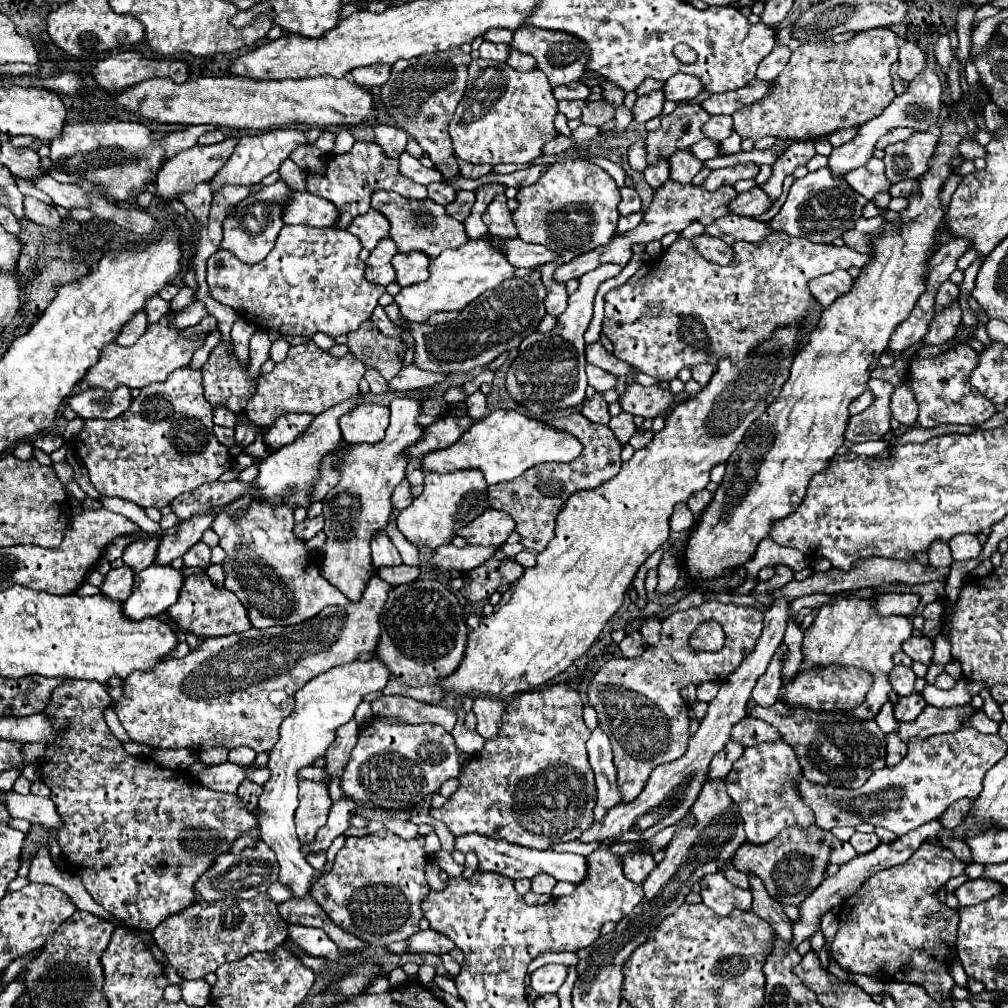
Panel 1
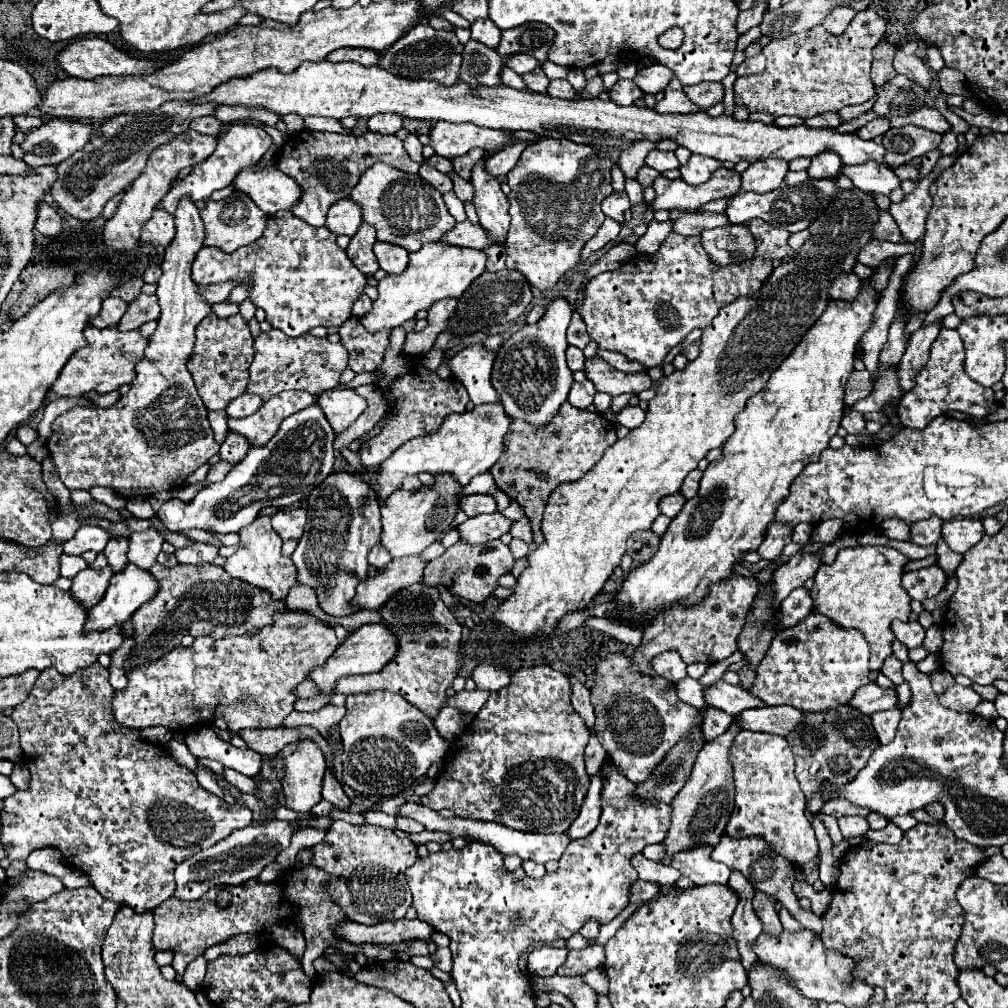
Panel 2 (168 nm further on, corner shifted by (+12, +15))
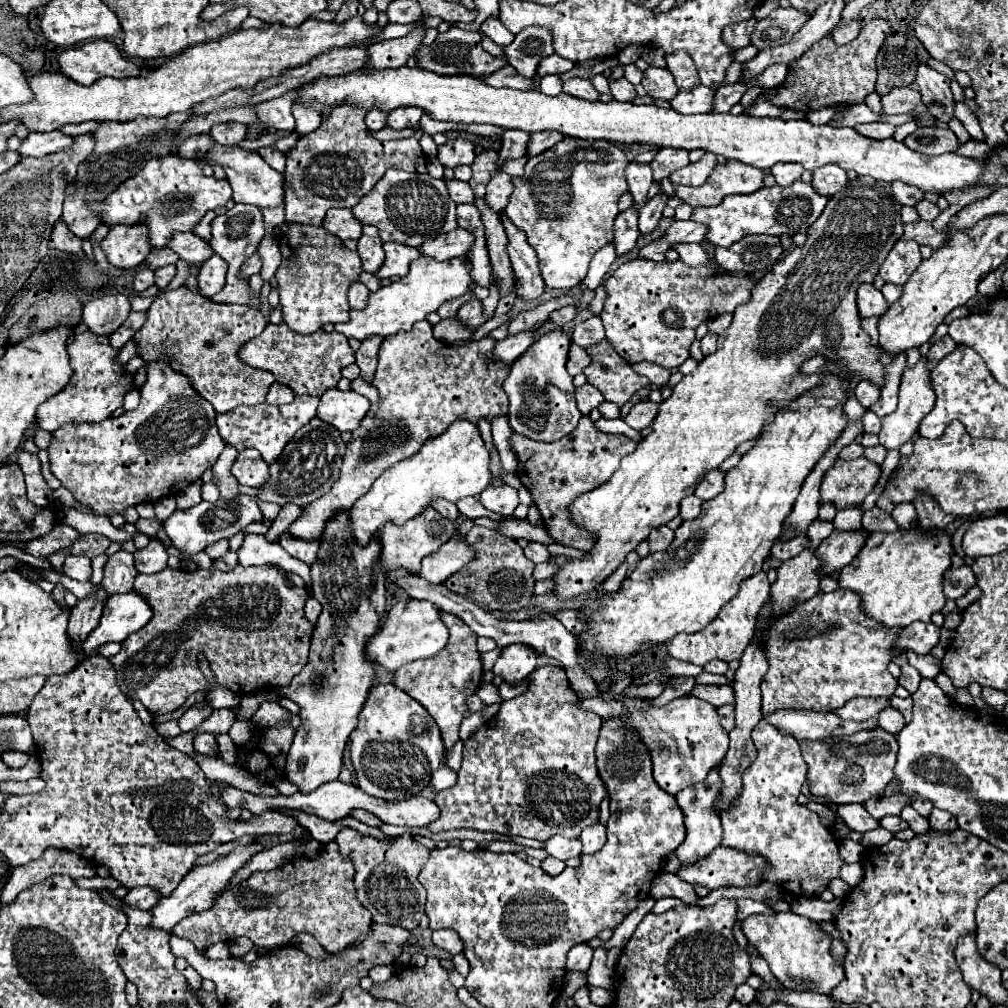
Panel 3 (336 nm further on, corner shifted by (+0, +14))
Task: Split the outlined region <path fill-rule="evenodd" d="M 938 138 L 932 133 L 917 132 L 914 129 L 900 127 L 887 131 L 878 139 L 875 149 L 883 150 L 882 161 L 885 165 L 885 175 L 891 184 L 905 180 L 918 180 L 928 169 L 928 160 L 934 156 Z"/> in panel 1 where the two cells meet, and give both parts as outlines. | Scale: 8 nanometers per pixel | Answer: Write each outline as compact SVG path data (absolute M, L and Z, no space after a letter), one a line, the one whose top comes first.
M907 127L891 129L890 131L887 131L885 135L883 135L883 137L880 137L880 139L878 139L875 149L883 150L893 143L906 141L906 139L913 137L916 132L917 131L915 131L914 129Z
M928 131L916 132L906 141L893 143L883 149L882 161L890 183L918 180L928 169L928 160L934 156L938 138Z

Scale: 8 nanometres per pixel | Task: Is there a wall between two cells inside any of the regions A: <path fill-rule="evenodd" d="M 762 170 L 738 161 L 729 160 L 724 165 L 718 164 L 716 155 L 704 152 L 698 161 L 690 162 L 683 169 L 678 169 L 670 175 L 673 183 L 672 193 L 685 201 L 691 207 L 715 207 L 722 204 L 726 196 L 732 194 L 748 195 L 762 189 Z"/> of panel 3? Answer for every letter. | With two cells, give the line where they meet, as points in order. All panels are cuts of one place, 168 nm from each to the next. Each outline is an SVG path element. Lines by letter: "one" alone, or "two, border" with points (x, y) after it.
A: two, border (718, 164), (710, 173), (710, 176), (697, 186), (673, 184)

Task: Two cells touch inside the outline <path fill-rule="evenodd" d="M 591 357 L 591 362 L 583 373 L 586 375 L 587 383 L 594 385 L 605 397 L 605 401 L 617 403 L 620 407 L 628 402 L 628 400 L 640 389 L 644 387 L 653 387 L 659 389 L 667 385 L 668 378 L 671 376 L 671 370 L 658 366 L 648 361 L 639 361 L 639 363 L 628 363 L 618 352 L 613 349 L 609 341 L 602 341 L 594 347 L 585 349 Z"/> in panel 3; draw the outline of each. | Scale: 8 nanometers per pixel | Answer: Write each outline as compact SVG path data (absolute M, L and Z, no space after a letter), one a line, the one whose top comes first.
M602 341L585 350L590 355L591 362L583 373L587 383L602 392L605 401L612 401L623 407L637 391L651 387L648 378L637 375L631 368L631 363L618 355L609 341Z
M639 361L639 363L631 364L631 368L637 375L648 378L651 386L659 389L667 385L668 378L671 376L671 370L658 366L648 361Z

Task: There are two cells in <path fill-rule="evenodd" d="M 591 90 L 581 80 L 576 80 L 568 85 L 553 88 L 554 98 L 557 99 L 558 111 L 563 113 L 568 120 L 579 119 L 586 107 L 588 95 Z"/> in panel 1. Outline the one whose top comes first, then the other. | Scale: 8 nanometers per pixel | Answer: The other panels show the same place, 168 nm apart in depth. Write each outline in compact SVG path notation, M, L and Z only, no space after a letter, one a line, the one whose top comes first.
M576 80L568 85L553 88L553 95L557 101L563 100L587 100L591 90L581 80Z
M563 100L557 101L557 105L558 111L563 113L568 120L575 120L579 119L587 102L586 100Z

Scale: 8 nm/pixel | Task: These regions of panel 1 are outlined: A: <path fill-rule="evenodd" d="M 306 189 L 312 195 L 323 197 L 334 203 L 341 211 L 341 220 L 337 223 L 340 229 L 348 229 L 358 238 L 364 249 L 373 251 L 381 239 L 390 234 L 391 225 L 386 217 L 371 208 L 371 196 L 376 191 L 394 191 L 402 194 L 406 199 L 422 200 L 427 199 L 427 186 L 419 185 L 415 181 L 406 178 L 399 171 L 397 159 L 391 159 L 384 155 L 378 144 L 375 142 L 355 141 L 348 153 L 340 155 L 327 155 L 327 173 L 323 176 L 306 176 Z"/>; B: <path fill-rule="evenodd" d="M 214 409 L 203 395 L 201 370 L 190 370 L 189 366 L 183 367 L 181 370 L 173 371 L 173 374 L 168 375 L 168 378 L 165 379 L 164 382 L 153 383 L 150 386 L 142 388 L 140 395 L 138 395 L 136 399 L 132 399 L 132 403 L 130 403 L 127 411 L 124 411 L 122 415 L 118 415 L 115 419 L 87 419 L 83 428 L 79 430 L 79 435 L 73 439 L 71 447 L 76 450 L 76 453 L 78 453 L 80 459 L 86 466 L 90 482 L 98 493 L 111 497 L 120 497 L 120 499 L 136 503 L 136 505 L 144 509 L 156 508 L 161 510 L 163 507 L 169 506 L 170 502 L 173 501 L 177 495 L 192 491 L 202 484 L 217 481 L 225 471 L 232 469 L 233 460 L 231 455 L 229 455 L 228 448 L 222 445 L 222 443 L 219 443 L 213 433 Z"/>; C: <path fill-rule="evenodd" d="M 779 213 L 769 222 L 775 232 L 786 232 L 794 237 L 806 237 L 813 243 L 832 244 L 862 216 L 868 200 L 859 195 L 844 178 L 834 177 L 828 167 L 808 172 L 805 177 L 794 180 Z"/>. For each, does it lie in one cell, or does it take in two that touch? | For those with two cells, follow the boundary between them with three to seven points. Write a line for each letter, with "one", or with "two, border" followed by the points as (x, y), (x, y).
A: two, border (370, 207), (365, 213), (355, 217), (347, 225), (347, 228)
B: one
C: one

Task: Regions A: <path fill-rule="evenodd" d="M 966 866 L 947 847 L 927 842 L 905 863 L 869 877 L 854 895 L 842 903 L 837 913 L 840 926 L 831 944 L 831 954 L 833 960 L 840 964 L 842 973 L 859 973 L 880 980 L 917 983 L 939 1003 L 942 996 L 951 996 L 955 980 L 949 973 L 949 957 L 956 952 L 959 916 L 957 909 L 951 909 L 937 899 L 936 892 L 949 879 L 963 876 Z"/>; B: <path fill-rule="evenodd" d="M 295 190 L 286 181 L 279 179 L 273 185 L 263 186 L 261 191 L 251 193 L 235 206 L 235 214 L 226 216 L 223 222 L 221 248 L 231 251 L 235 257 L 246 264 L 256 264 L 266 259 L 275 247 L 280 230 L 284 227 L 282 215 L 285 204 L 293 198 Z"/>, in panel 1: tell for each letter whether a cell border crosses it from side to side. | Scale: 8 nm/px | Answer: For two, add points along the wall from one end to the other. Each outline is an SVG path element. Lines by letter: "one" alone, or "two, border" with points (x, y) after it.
A: one
B: one

